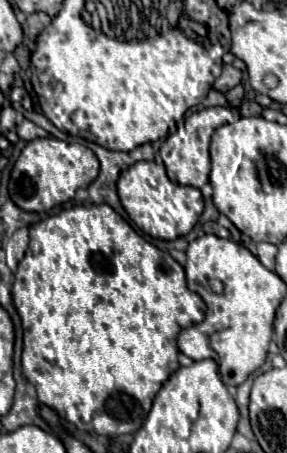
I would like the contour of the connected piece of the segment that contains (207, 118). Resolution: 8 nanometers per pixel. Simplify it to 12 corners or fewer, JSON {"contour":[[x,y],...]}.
{"contour":[[211,107],[177,122],[159,150],[168,178],[202,188],[210,136],[236,120]]}

